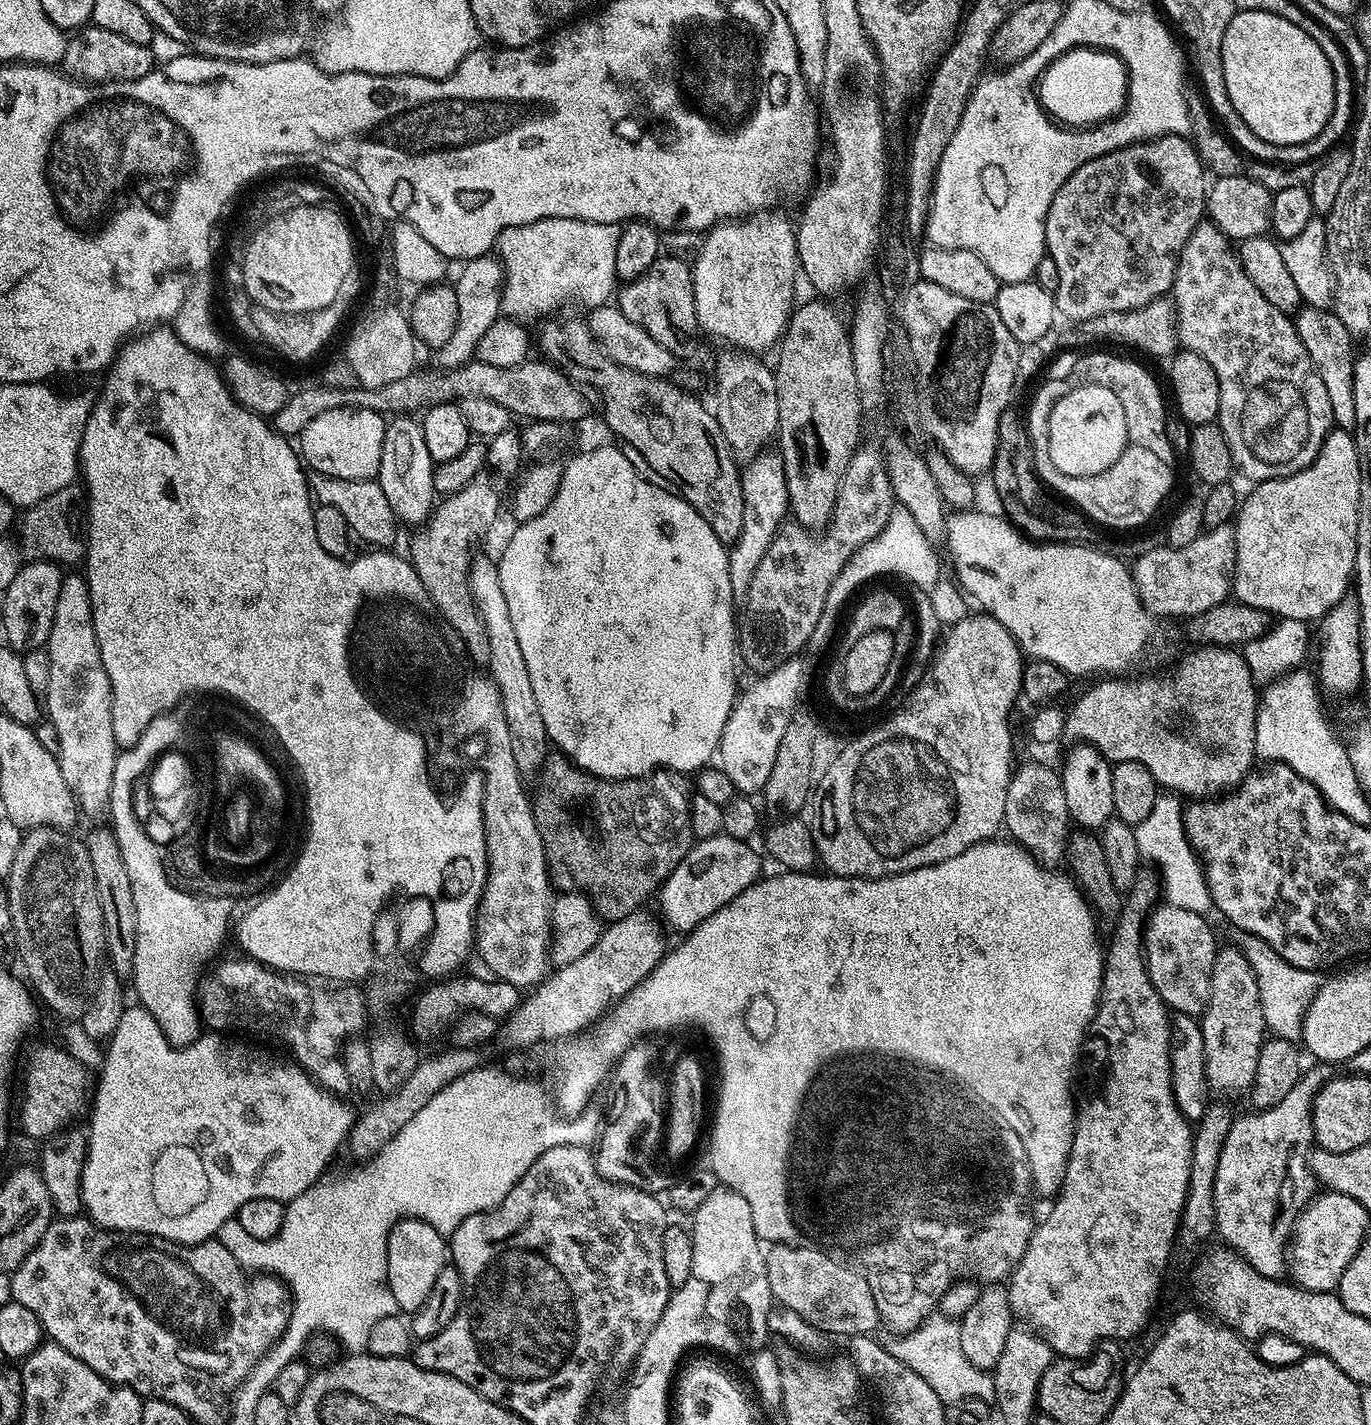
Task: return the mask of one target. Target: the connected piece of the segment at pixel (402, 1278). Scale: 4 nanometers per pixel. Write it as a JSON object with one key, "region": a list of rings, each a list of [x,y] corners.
{"region":[[[402,1218],[392,1227],[388,1235],[386,1270],[390,1294],[394,1294],[394,1302],[401,1313],[416,1312],[418,1306],[426,1302],[438,1274],[442,1274],[449,1260],[450,1248],[445,1237],[426,1221]]]}

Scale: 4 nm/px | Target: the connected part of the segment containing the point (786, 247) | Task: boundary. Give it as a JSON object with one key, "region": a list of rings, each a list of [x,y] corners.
{"region":[[[777,210],[757,212],[755,216],[735,222],[716,225],[703,237],[704,245],[691,265],[692,289],[696,322],[701,333],[709,332],[716,340],[725,340],[728,346],[745,354],[760,354],[779,345],[788,326],[788,317],[794,311],[792,299],[796,296],[798,257],[794,224]]]}

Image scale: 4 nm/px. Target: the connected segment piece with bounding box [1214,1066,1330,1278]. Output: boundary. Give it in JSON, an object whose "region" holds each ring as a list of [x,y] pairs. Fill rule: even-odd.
{"region":[[[1316,1066],[1318,1068],[1312,1068],[1303,1073],[1298,1082],[1294,1082],[1294,1090],[1290,1090],[1290,1094],[1286,1094],[1286,1098],[1282,1098],[1282,1102],[1278,1102],[1278,1106],[1273,1108],[1265,1108],[1263,1110],[1253,1111],[1253,1116],[1244,1116],[1241,1118],[1233,1119],[1232,1129],[1230,1134],[1226,1134],[1226,1146],[1222,1146],[1222,1154],[1218,1158],[1218,1172],[1214,1174],[1214,1210],[1216,1211],[1216,1226],[1214,1229],[1215,1235],[1221,1236],[1223,1243],[1227,1245],[1231,1251],[1239,1252],[1244,1260],[1254,1270],[1258,1270],[1258,1274],[1263,1276],[1271,1276],[1273,1278],[1280,1278],[1285,1275],[1286,1272],[1286,1224],[1282,1219],[1282,1212],[1276,1209],[1276,1192],[1280,1192],[1280,1180],[1284,1180],[1284,1164],[1288,1164],[1288,1156],[1292,1156],[1292,1152],[1296,1152],[1296,1156],[1301,1154],[1308,1155],[1314,1148],[1314,1141],[1312,1138],[1312,1103],[1314,1098],[1318,1094],[1318,1090],[1324,1087],[1330,1079],[1330,1072],[1327,1067]]]}

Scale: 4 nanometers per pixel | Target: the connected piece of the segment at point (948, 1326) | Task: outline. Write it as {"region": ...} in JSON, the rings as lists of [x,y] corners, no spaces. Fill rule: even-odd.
{"region":[[[943,1314],[935,1315],[922,1321],[913,1332],[905,1331],[900,1334],[905,1336],[898,1337],[890,1344],[892,1356],[898,1358],[910,1370],[914,1370],[914,1374],[921,1376],[945,1405],[959,1400],[991,1401],[996,1394],[992,1372],[974,1366],[974,1362],[970,1362],[970,1358],[962,1354],[959,1323]]]}

